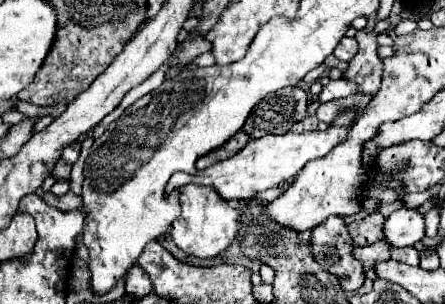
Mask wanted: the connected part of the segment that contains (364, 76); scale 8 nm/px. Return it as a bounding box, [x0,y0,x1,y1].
[343,31,383,95]

